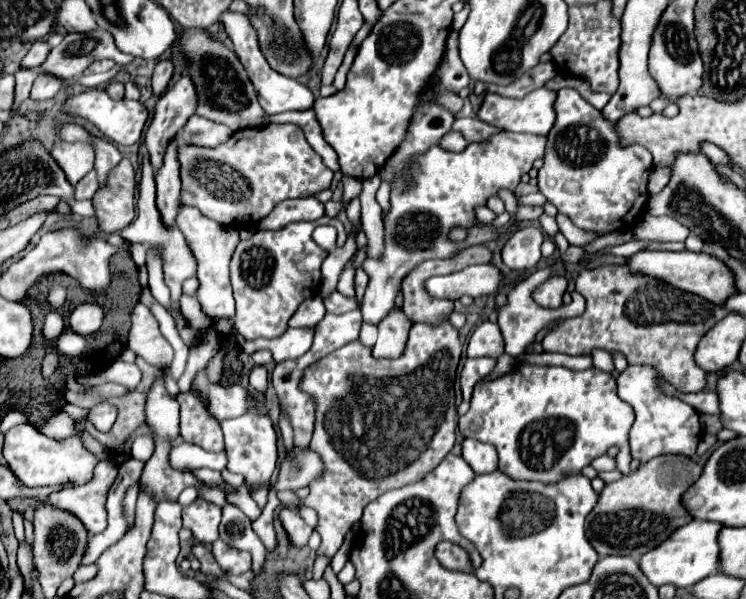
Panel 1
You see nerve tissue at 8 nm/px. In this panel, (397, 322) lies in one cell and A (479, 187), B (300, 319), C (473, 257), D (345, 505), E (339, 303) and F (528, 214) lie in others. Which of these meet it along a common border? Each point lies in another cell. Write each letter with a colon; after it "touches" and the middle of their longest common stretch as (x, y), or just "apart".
A: touches (386, 316)
B: apart
C: touches (407, 316)
D: touches (400, 354)
E: apart
F: apart

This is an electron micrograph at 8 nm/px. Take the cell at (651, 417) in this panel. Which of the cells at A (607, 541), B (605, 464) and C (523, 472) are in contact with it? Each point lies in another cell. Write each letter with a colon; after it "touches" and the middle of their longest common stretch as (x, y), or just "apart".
A: touches (666, 454)
B: apart
C: touches (633, 416)

